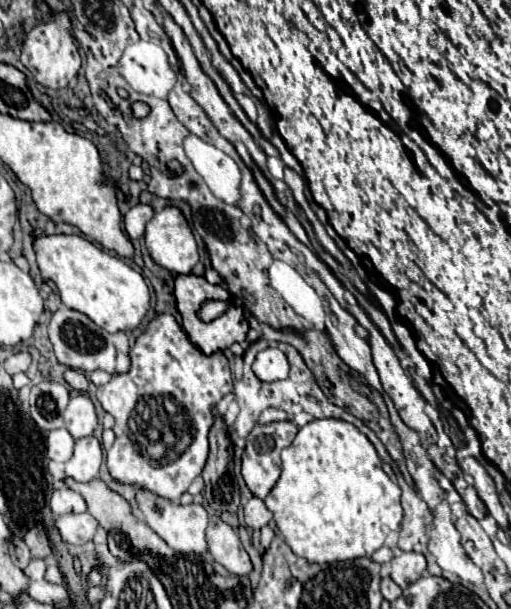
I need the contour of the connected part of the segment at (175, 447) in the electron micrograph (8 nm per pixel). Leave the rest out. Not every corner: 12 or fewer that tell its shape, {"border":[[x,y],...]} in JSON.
{"border":[[174,315],[98,387],[110,475],[180,499],[232,391]]}

